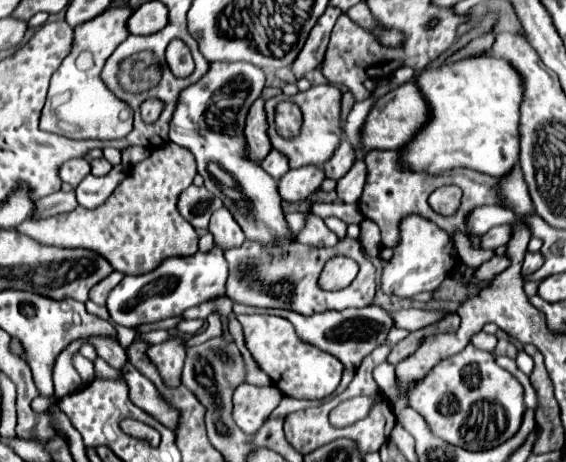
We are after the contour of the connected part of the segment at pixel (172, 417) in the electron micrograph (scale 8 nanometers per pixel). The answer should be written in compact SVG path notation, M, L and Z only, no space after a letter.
M130 364L122 368L122 374L130 388L130 400L144 412L158 418L164 426L174 430L178 424L178 412L158 396L154 384L148 378L144 378L138 370L134 370L134 366Z

